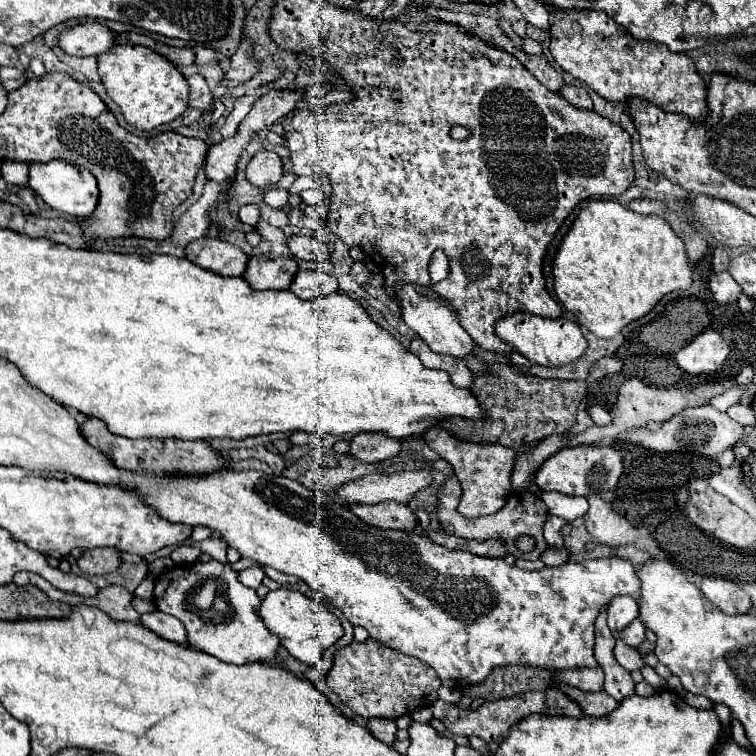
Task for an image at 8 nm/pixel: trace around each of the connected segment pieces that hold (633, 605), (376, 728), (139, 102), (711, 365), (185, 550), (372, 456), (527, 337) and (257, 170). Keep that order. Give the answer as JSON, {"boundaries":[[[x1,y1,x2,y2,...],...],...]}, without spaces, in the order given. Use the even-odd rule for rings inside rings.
{"boundaries":[[[616,596,608,604,608,628,624,630,632,620,638,618,638,602,632,596]],[[372,718,372,720,368,720,368,730,378,740,382,740,384,744,394,744,396,732,398,732,394,720,384,720,384,718]],[[118,44,112,52,98,56,98,74,108,96,120,106,128,124,138,130,152,130,160,124,172,122,188,108,188,82,178,68,156,54,154,50,138,44]],[[706,330,676,354,676,362,688,374,708,374,722,368,728,352,730,348,718,332]],[[182,544,182,546,176,546,170,556,172,556,172,560,174,560,176,564,192,564,192,562,198,560,200,550,198,550,196,546,186,546,186,544]],[[374,432,356,434,350,440,350,454,360,462,382,462,400,452,400,442]],[[514,312,494,326,500,340,510,344,516,352,526,356,530,362,544,364,544,366,564,366,586,352,586,338,578,326,578,322,568,320,566,316,560,318,542,318,528,312]],[[260,150,246,168,246,178,258,188,274,186,282,178,282,174,282,158,270,150]]]}

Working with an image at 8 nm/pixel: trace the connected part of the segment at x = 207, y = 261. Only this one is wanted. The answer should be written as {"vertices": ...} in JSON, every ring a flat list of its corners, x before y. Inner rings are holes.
{"vertices":[[210,236,188,244,186,258,218,276,242,276,248,264,248,256,238,246]]}

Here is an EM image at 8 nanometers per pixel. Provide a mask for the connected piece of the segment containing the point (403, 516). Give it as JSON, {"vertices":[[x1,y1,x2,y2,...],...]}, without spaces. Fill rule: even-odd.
{"vertices":[[380,502,374,506,368,504,350,504,348,506,360,520,370,526,384,530,414,530,418,518,410,510,410,506,400,502]]}

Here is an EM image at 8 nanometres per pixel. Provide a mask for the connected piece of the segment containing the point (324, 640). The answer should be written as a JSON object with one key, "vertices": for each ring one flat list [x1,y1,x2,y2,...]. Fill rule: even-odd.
{"vertices":[[290,588,268,592,268,596,262,600,260,616,266,628,280,638,280,646,286,648,290,656,294,656,300,662,306,662,308,666,318,666,322,654,344,634,338,618,330,614,324,604]]}

